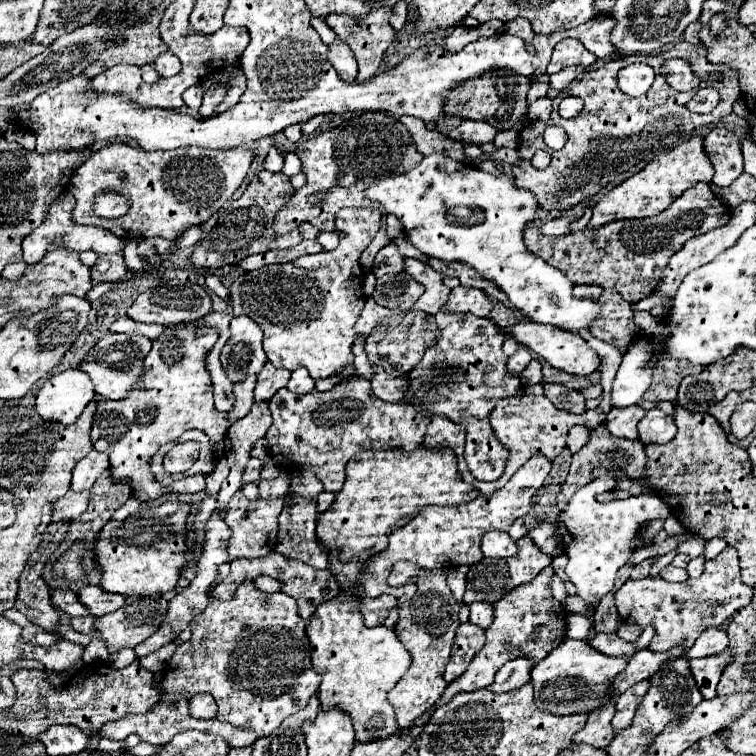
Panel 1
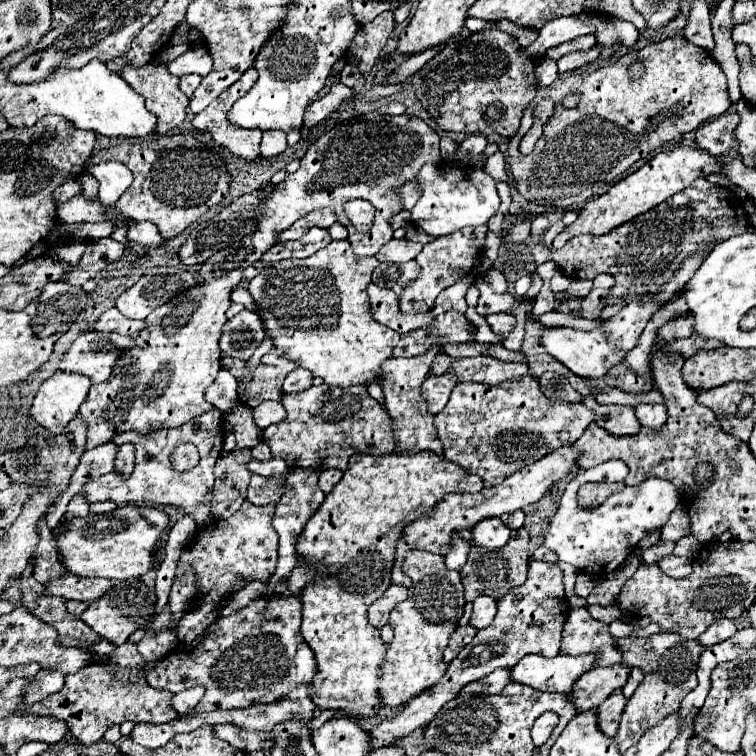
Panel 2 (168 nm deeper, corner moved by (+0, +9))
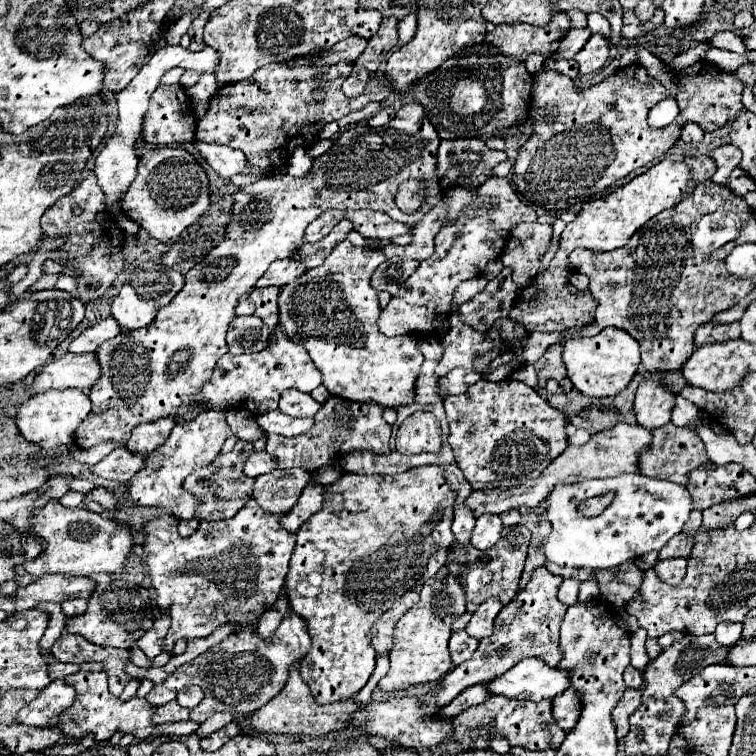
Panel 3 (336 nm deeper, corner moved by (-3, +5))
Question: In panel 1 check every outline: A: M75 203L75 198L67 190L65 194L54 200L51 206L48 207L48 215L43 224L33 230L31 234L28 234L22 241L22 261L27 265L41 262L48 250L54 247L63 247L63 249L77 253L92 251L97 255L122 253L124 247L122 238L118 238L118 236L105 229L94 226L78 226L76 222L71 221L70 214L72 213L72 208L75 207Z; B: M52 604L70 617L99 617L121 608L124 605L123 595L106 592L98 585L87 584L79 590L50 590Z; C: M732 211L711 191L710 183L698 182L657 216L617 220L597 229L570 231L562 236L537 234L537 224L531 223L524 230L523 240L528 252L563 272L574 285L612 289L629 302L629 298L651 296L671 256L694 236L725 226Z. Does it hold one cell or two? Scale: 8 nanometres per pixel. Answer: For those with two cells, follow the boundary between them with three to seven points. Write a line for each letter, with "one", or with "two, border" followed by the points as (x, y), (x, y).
A: one
B: two, border (75, 590), (76, 598), (90, 614)
C: one

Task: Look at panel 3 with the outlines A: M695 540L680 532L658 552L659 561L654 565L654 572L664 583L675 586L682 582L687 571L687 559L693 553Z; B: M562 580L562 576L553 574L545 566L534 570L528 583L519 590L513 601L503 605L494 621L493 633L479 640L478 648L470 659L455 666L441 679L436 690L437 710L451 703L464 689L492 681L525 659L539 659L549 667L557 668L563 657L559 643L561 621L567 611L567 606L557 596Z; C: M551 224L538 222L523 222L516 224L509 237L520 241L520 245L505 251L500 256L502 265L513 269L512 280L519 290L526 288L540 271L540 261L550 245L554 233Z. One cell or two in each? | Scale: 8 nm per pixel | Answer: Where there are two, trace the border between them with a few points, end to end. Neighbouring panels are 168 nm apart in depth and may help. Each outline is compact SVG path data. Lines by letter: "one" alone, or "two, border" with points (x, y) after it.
A: two, border (686, 559), (683, 557), (671, 557), (659, 560)
B: one
C: one

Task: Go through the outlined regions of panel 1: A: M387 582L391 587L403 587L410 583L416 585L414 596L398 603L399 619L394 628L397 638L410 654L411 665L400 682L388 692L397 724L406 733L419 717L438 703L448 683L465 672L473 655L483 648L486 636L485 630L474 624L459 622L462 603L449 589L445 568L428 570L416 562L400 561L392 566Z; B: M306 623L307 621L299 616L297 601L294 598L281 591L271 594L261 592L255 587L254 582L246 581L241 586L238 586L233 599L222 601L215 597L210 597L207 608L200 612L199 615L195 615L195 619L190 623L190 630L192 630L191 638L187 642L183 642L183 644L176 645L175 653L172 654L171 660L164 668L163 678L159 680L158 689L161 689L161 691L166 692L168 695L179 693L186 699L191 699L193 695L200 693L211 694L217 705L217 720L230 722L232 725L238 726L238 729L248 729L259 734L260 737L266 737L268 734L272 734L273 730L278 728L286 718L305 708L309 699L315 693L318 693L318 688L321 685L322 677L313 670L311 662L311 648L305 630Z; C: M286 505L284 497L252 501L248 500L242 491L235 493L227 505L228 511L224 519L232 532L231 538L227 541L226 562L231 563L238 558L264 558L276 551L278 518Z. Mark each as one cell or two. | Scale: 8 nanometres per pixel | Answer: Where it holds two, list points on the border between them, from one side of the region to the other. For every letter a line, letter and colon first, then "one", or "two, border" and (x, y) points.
A: two, border (460, 623), (454, 635), (453, 645), (443, 673), (443, 677), (448, 682)
B: one
C: one

